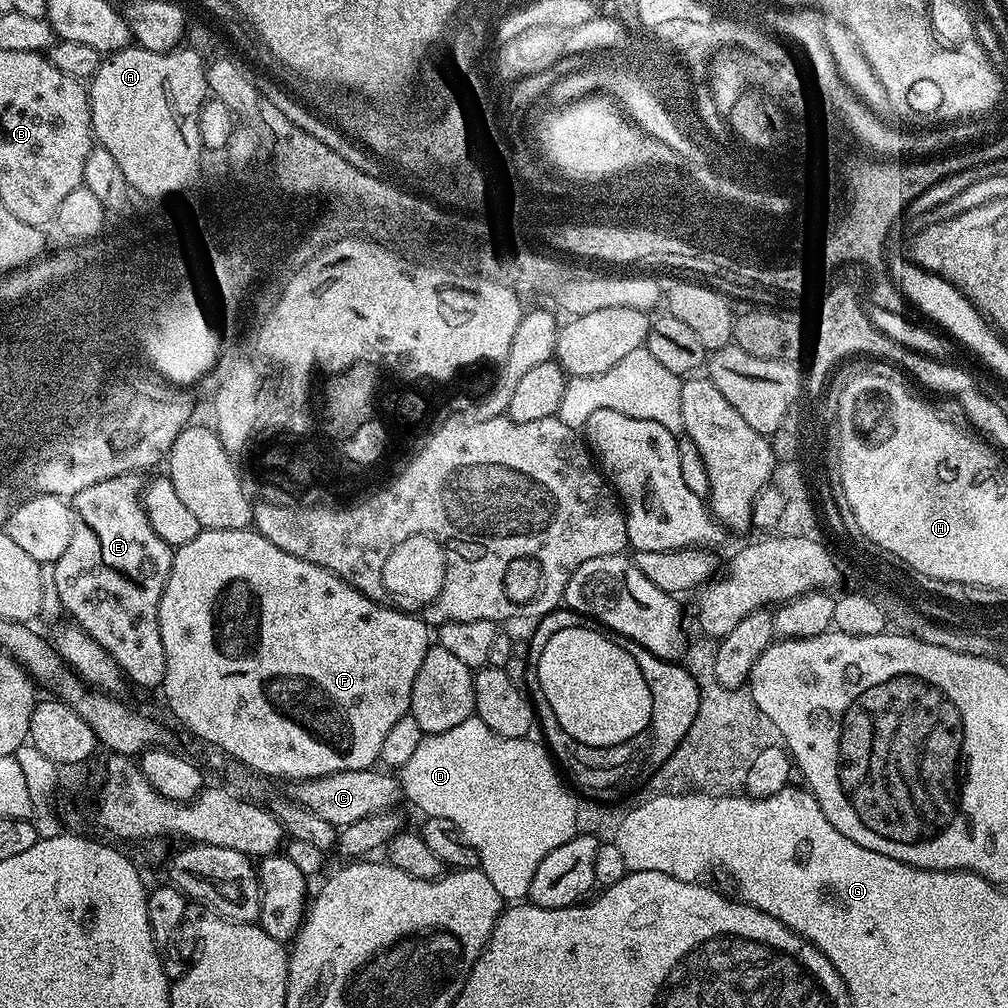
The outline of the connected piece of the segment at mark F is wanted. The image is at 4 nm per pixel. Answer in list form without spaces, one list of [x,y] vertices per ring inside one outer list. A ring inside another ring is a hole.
[[[251,527],[239,528],[238,530],[214,530],[213,528],[202,530],[193,540],[179,545],[172,554],[172,569],[168,575],[168,581],[164,587],[164,593],[160,599],[160,637],[162,638],[162,646],[166,654],[166,678],[162,685],[162,693],[168,699],[168,708],[197,736],[200,740],[205,740],[205,745],[220,748],[227,756],[234,757],[238,763],[244,765],[245,768],[253,773],[259,774],[264,778],[273,778],[277,776],[280,780],[292,780],[291,782],[299,782],[302,780],[313,780],[319,776],[329,776],[330,774],[338,774],[346,770],[362,770],[363,768],[373,767],[379,761],[380,751],[382,750],[382,742],[386,739],[386,734],[390,734],[391,727],[394,722],[398,722],[398,718],[409,715],[410,712],[410,694],[414,686],[414,678],[418,678],[418,670],[422,667],[422,658],[426,658],[430,647],[428,641],[429,625],[419,620],[417,616],[410,615],[409,612],[400,612],[397,608],[388,608],[384,604],[380,604],[376,600],[372,600],[364,595],[357,588],[354,588],[335,576],[333,572],[326,570],[320,566],[314,566],[312,562],[306,562],[302,558],[294,558],[294,554],[286,554],[286,550],[282,550],[278,546],[274,546],[274,542],[267,540],[263,534],[253,530]]]

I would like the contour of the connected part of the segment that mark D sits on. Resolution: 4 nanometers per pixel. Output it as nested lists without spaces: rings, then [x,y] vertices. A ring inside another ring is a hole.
[[[473,714],[470,718],[466,718],[466,722],[462,722],[462,726],[454,726],[454,730],[425,735],[424,739],[418,742],[418,750],[414,750],[411,758],[398,769],[398,779],[403,799],[405,801],[409,800],[412,804],[417,804],[424,811],[423,815],[425,817],[446,818],[450,822],[454,822],[454,826],[458,826],[464,841],[470,846],[474,846],[474,850],[478,854],[480,871],[486,874],[486,878],[490,878],[490,882],[494,882],[494,890],[498,890],[498,894],[503,900],[506,902],[520,902],[527,897],[530,882],[534,878],[534,870],[538,870],[542,858],[546,858],[546,854],[550,854],[550,850],[558,850],[558,846],[562,846],[562,842],[570,842],[570,838],[577,835],[578,832],[576,829],[578,800],[568,793],[567,786],[560,781],[560,776],[556,771],[558,771],[558,765],[543,743],[537,742],[535,744],[532,738],[515,740],[514,738],[499,736],[494,730],[490,730],[490,726],[486,726],[486,722],[482,722],[479,716]],[[507,760],[509,760],[508,769],[505,770],[504,777],[500,780],[500,767]]]

